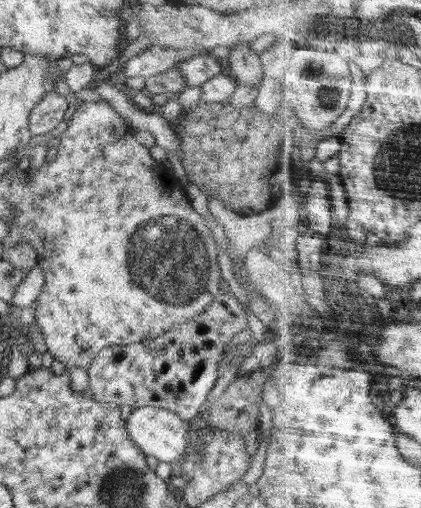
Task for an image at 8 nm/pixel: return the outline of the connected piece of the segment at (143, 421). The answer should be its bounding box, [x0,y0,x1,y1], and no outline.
[125,407,193,463]

